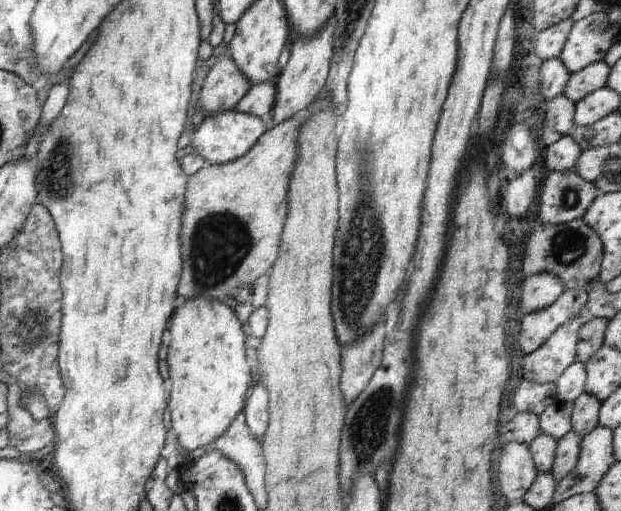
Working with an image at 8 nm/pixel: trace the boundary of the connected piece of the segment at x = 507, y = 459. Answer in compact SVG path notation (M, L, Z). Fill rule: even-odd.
M509 442L499 456L499 488L505 494L528 490L538 475L528 444Z

